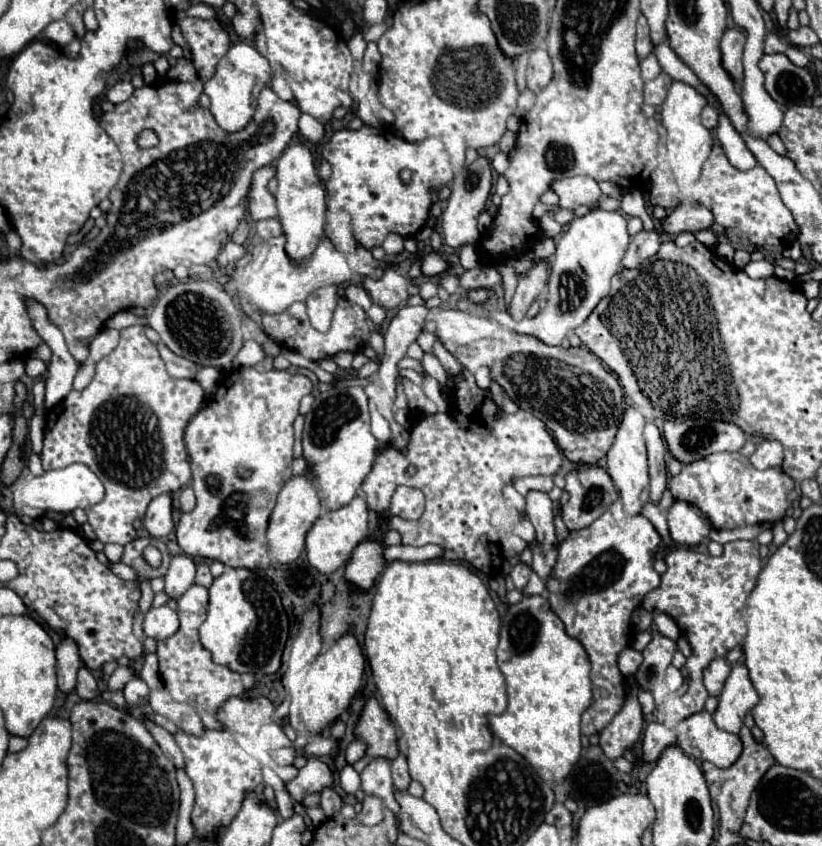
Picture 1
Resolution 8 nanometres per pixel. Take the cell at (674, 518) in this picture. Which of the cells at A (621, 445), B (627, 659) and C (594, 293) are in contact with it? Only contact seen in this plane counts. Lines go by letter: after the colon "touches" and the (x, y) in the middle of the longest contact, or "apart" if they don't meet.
A: apart
B: apart
C: apart

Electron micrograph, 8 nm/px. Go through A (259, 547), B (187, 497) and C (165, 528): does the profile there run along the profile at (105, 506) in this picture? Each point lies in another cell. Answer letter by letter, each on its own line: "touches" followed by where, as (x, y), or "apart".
A: touches (185, 444)
B: touches (182, 488)
C: touches (151, 501)

